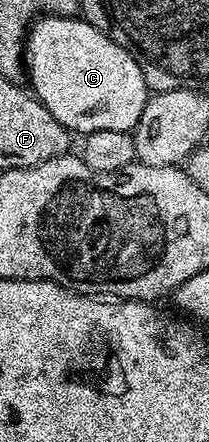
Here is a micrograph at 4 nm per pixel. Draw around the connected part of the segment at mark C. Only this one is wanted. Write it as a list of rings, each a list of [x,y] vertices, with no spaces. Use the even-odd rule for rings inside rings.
[[[41,16],[31,23],[26,39],[26,74],[30,82],[32,78],[31,93],[40,99],[50,116],[54,116],[54,120],[58,120],[58,124],[62,124],[68,131],[80,136],[103,130],[135,130],[142,116],[142,108],[146,108],[150,97],[142,68],[138,68],[134,56],[123,46],[107,38],[101,30],[76,16]]]

